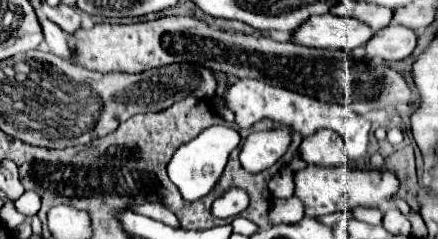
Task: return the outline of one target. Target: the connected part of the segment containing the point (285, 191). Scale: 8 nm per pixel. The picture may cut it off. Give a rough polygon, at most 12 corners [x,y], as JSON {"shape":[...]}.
{"shape":[[282,170],[270,180],[274,198],[294,194],[292,170]]}

